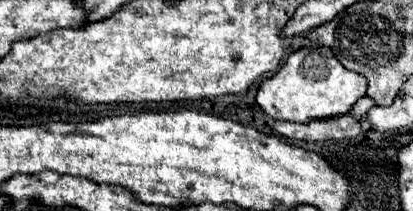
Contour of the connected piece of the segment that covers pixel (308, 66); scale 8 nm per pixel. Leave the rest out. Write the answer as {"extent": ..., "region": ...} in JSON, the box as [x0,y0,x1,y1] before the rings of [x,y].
{"extent":[257,48,367,122],"region":[[[301,48],[297,52],[293,52],[287,62],[283,64],[283,68],[271,76],[265,78],[259,86],[257,92],[257,104],[263,108],[265,114],[269,114],[275,120],[287,120],[287,122],[311,122],[317,118],[333,118],[333,116],[343,116],[351,110],[351,106],[363,98],[367,94],[367,84],[365,84],[365,76],[357,76],[355,72],[349,72],[335,56],[335,52],[331,48]]]}

